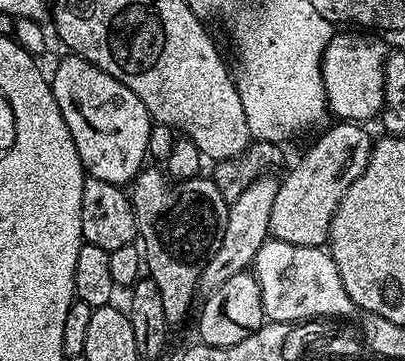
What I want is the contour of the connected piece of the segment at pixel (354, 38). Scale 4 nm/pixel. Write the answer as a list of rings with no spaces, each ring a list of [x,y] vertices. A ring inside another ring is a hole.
[[[337,32],[325,47],[322,80],[332,115],[344,121],[367,121],[372,116],[375,118],[383,108],[383,65],[388,49],[368,36],[371,34],[351,32]]]

